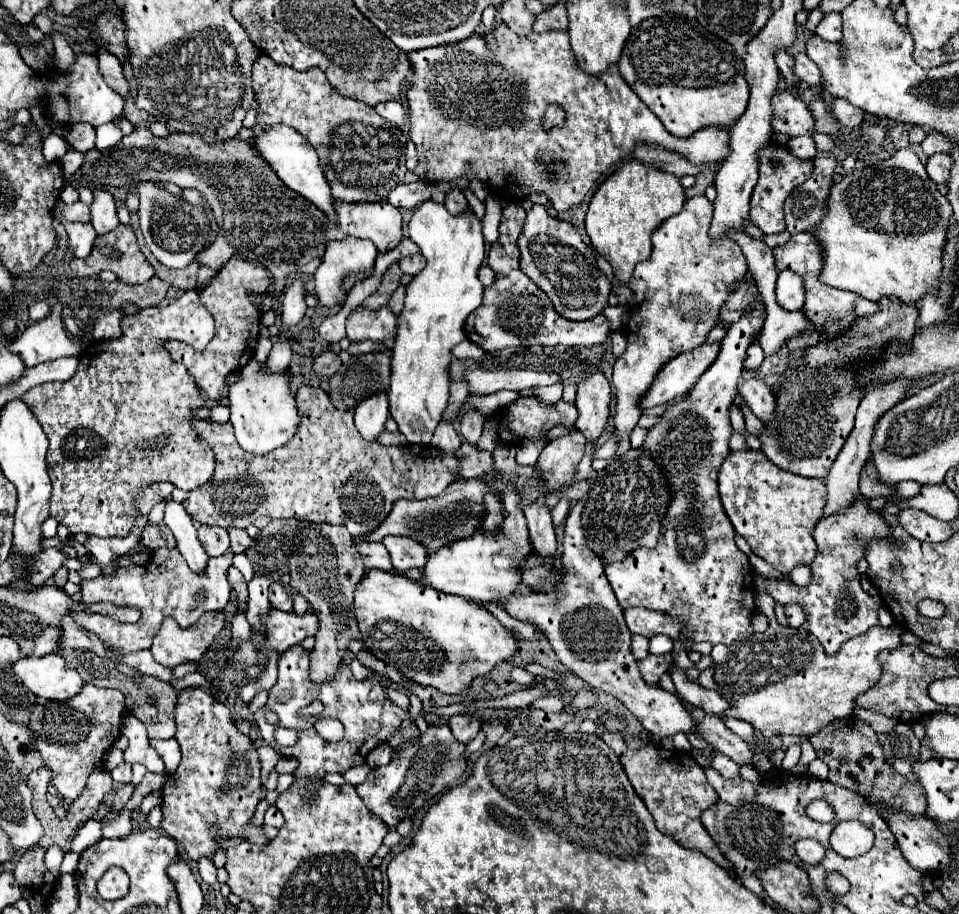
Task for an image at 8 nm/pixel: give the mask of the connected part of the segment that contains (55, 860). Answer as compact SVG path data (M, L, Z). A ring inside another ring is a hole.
M49 847L45 853L45 865L55 877L61 877L61 861L63 861L63 851L59 847Z

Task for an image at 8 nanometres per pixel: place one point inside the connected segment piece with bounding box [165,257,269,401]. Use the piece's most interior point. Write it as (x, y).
(237, 319)

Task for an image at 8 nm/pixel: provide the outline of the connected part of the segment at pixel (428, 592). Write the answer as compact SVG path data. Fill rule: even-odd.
M367 571L367 575L363 577L363 581L357 585L353 607L355 607L355 619L357 619L357 625L359 625L359 631L361 631L363 647L365 647L369 653L373 653L373 655L375 655L377 659L381 659L385 665L397 669L405 679L411 679L411 681L415 681L415 683L419 683L419 685L435 687L435 689L439 689L441 693L449 693L449 695L461 695L461 693L465 693L465 691L471 687L471 683L473 683L475 677L485 677L485 675L489 675L495 665L503 663L505 659L511 659L511 657L517 655L517 651L519 651L517 633L515 633L513 629L507 629L505 625L501 625L499 619L497 619L493 613L489 613L485 607L481 607L479 603L469 601L469 599L463 599L463 597L459 597L459 595L449 595L449 593L443 593L443 591L437 591L437 589L431 589L431 587L421 587L419 583L415 583L415 581L411 581L411 579L405 579L405 577L401 577L401 575L393 575L393 573L387 573L387 571ZM387 621L393 621L393 623L397 623L399 627L405 625L405 627L401 627L401 635L369 635L373 627L379 627L379 625L383 625L383 623L387 623Z

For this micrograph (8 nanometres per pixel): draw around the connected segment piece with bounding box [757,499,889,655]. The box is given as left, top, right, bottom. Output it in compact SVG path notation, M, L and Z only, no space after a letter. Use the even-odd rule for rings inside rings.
M855 499L849 509L821 519L813 531L813 537L817 541L817 555L811 563L813 577L807 587L799 587L791 579L767 579L765 575L757 577L765 581L767 593L775 599L775 603L803 607L809 621L809 631L819 639L825 653L833 655L843 641L863 635L871 627L879 625L877 611L881 607L881 599L865 593L859 585L857 573L847 575L847 571L857 571L855 565L863 559L865 545L875 537L889 537L889 527L877 511L869 511L867 499Z

